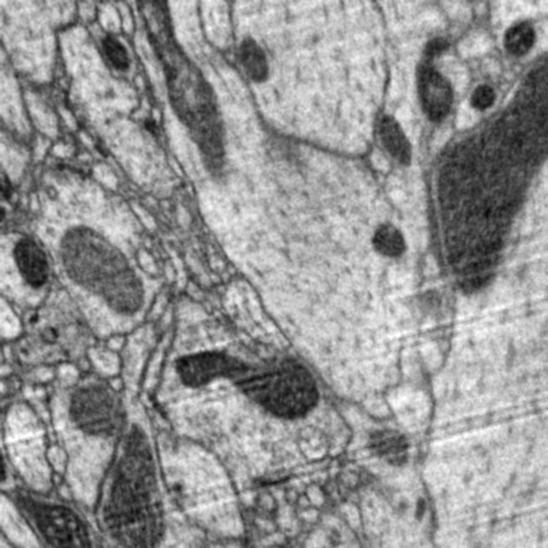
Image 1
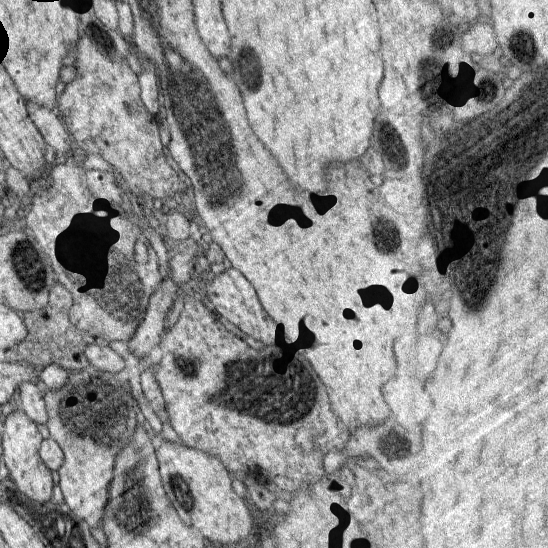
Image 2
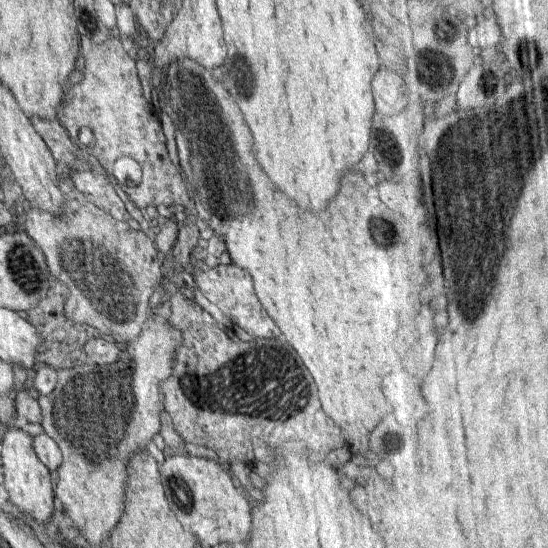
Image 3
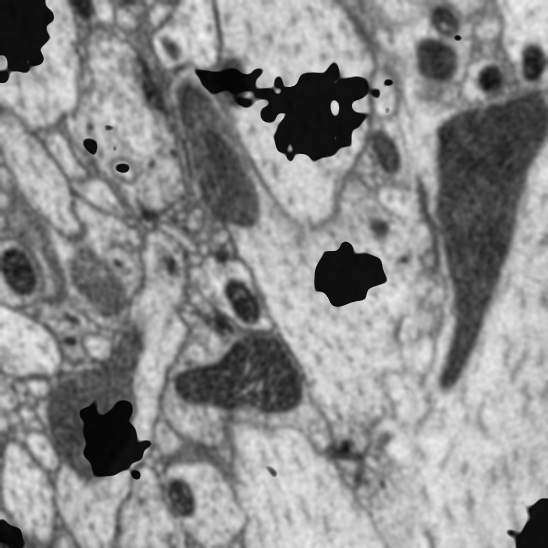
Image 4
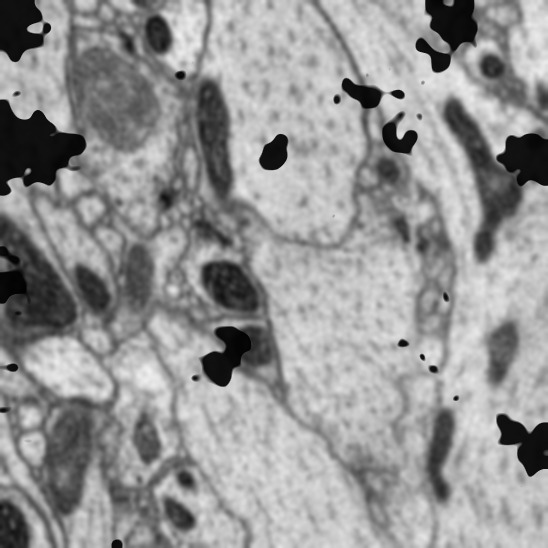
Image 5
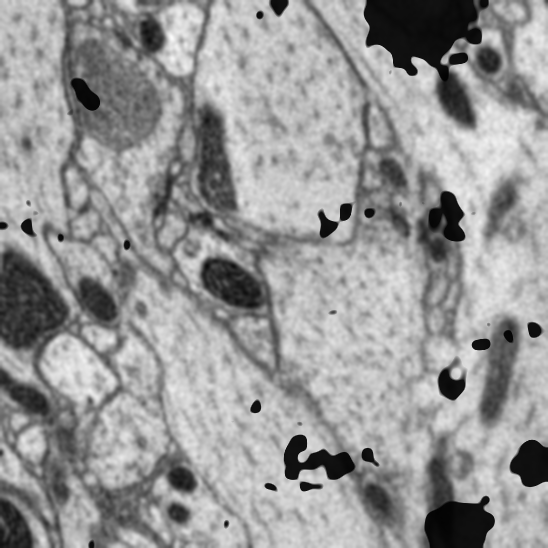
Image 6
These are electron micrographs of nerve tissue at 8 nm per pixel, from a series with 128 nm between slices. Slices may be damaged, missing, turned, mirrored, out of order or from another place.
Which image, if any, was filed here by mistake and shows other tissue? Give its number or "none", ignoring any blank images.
none

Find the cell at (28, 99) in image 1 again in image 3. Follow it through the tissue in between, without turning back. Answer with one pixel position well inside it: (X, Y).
(62, 145)

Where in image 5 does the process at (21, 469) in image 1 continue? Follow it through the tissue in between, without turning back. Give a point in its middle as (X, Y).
(23, 538)

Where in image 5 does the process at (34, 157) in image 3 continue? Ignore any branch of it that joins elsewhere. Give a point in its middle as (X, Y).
(87, 263)

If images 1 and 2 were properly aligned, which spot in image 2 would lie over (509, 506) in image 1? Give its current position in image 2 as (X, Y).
(509, 506)

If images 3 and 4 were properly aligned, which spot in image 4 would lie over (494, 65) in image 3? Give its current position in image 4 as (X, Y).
(494, 65)

